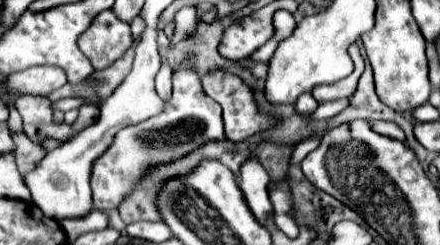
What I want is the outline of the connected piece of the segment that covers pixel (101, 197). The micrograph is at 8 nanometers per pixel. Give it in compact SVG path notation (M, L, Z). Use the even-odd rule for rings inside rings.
M183 61L179 69L173 71L171 83L173 83L173 93L165 101L163 111L159 115L145 119L143 123L123 127L121 131L117 131L105 153L101 153L93 161L91 189L93 189L95 209L101 211L117 209L131 195L133 187L147 175L151 167L173 163L189 155L203 143L225 139L221 107L203 91L197 69L189 61Z

